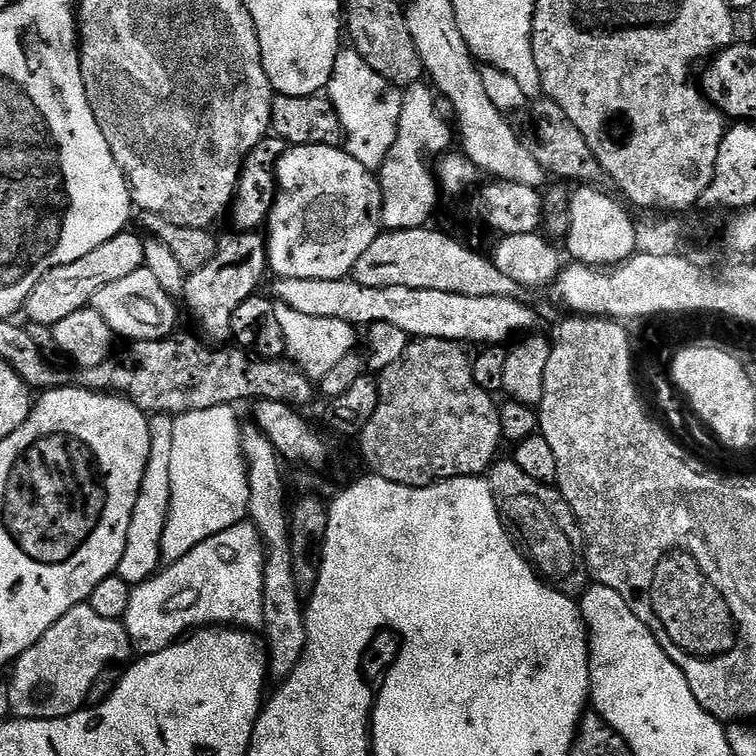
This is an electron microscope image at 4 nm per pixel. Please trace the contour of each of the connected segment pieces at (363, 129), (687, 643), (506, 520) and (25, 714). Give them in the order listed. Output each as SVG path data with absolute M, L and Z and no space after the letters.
M344 46L334 62L332 81L328 83L326 95L342 122L347 152L358 158L362 166L379 170L398 134L399 114L403 106L401 89L386 82L382 74L374 74L374 70L366 66L366 58L362 58L355 48Z
M669 552L658 562L652 583L652 615L664 627L663 635L670 638L673 649L683 655L724 656L736 645L736 619L726 598L718 594L689 552Z
M512 458L497 459L488 469L486 479L504 529L522 549L533 569L564 596L583 596L590 587L588 559L584 557L586 541L580 523L574 518L559 488L534 482L534 478L518 470Z
M87 602L79 604L62 614L62 618L58 618L58 622L54 622L54 626L50 626L50 630L46 630L46 634L34 642L34 646L15 660L11 669L12 681L6 685L11 715L22 720L57 720L74 714L88 704L88 695L96 679L105 675L111 669L108 668L111 664L123 665L132 655L132 643L121 621L101 618Z

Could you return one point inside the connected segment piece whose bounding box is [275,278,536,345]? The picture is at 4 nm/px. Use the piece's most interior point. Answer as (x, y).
(419, 313)

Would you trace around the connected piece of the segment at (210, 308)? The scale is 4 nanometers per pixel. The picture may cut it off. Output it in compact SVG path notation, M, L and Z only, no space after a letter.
M233 231L231 235L219 241L214 258L202 270L187 273L182 293L182 301L192 311L197 326L204 331L203 339L216 346L233 339L232 315L238 306L257 295L259 288L256 287L270 272L268 241L260 232Z

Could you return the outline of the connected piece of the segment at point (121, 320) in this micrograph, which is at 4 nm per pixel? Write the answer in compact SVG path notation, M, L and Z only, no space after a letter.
M145 267L134 270L134 274L122 278L122 282L110 282L110 286L102 286L98 294L94 294L90 307L106 320L106 326L117 337L125 336L125 341L133 340L165 340L173 335L176 329L176 306L174 298L162 286L158 286L158 278Z

